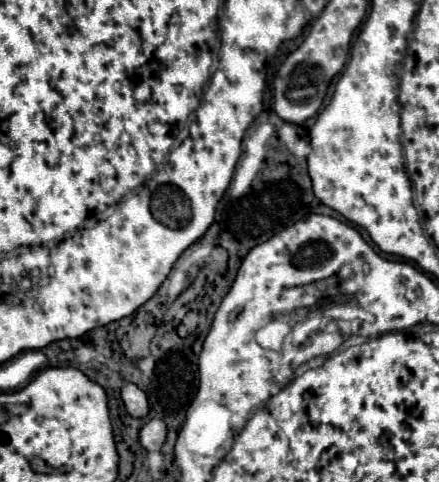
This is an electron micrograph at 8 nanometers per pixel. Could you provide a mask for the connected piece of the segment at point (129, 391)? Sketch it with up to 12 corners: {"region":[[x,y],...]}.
{"region":[[125,383],[121,399],[131,417],[147,415],[147,397],[133,385]]}

